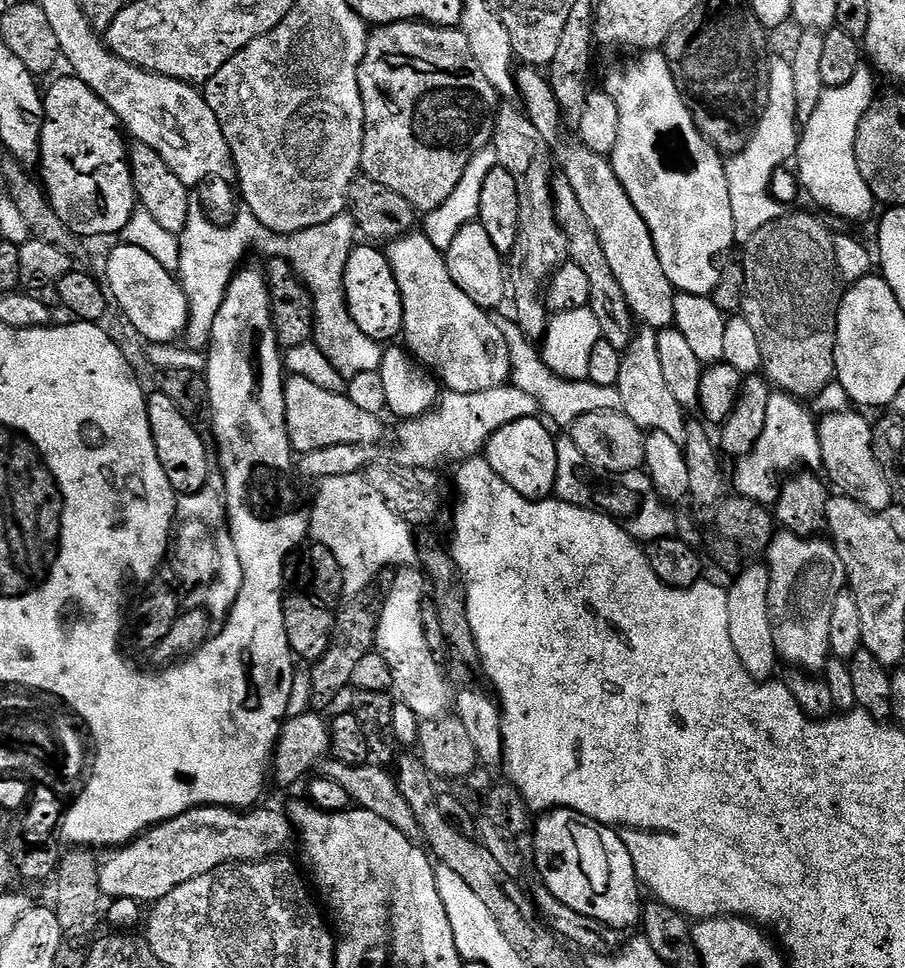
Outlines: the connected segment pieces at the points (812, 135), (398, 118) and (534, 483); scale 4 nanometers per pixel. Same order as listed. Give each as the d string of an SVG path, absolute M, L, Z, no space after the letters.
M862 62L846 86L825 88L814 114L803 121L799 133L799 144L794 155L795 171L798 173L799 187L817 204L844 220L864 220L877 207L878 201L872 197L870 186L858 170L856 158L856 134L858 126L864 123L864 112L872 105L878 94L877 73L867 63Z
M402 20L398 24L382 24L371 29L368 45L366 46L366 54L362 58L362 62L358 66L358 90L361 91L362 106L365 108L365 136L362 138L362 156L361 169L363 175L374 178L374 182L382 182L382 186L394 190L394 194L402 194L402 198L406 198L406 202L410 202L410 206L416 209L417 213L427 214L434 210L438 210L450 194L454 193L455 187L461 181L462 176L466 173L466 168L469 166L471 159L484 147L492 144L492 136L496 132L496 114L498 111L498 97L494 86L490 86L490 82L486 82L486 74L482 74L481 68L478 66L478 61L474 58L474 53L470 50L470 42L466 42L466 34L460 32L459 27L454 28L438 28L434 24L426 24L423 22L413 22L411 20Z
M531 416L522 418L522 422L510 422L510 426L502 426L498 434L488 439L488 465L492 467L494 474L498 474L498 478L502 478L502 482L506 482L506 486L514 486L514 490L518 490L518 494L522 494L527 500L549 499L556 490L557 437L551 436L547 427L549 425L543 419Z

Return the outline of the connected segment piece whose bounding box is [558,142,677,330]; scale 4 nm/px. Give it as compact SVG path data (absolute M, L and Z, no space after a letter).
M573 142L561 152L559 149L558 168L570 186L574 186L574 194L578 194L578 202L586 218L590 218L590 226L594 226L598 242L602 242L610 270L614 270L614 278L618 278L618 286L625 288L626 302L633 317L646 328L663 330L673 327L677 291L672 287L670 278L666 278L666 270L662 270L662 262L658 262L654 238L642 214L634 210L630 194L626 194L622 182L618 182L611 159L594 154L582 143Z

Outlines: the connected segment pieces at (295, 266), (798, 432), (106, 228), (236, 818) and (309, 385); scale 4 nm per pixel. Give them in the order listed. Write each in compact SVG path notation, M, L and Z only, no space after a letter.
M203 207L188 209L186 226L180 231L180 270L178 279L188 303L188 324L184 327L183 343L191 351L204 352L209 346L214 318L226 298L226 290L236 275L244 255L253 248L264 258L284 259L299 276L308 295L315 320L314 342L322 354L330 360L330 366L345 378L367 372L379 372L384 357L381 341L372 340L350 318L344 301L344 271L346 258L358 240L356 224L351 215L330 218L322 226L310 226L310 230L298 230L284 236L258 222L251 212L236 214L225 226L209 219Z
M787 394L773 395L766 410L766 426L762 426L762 436L750 450L750 454L735 461L736 473L731 474L730 484L735 495L745 496L765 506L775 505L780 496L782 475L797 470L816 470L821 467L822 452L816 430L817 421L811 411L799 399Z
M72 74L53 82L43 93L44 125L40 135L39 179L54 214L77 238L94 234L123 233L126 222L138 207L132 165L128 162L128 144L121 122L106 102Z
M205 806L192 808L173 820L164 820L155 828L117 847L99 865L100 890L113 901L155 902L182 882L191 882L218 870L223 864L256 863L279 855L289 842L294 829L283 811L265 806L249 810Z
M289 375L284 385L284 422L292 451L296 454L322 450L326 446L376 446L384 436L384 424L380 416L366 414L350 402L344 392L322 390L314 382L306 382L301 376Z

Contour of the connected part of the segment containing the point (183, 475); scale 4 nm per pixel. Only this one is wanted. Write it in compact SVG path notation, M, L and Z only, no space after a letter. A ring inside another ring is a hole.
M159 390L153 391L147 397L148 421L150 434L154 442L154 450L158 454L158 462L162 466L164 476L170 482L173 493L181 497L192 496L209 483L208 480L208 448L200 437L201 429L190 421L162 394ZM181 492L181 494L180 494Z

